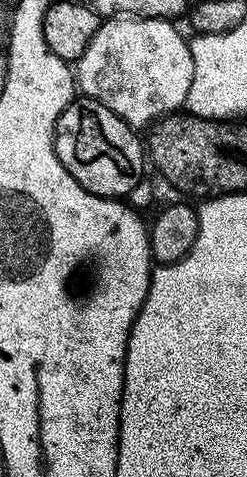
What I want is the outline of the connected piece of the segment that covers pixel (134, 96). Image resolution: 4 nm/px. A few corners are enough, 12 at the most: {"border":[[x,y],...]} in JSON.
{"border":[[112,16],[79,93],[133,128],[184,106],[194,60],[162,18]]}

